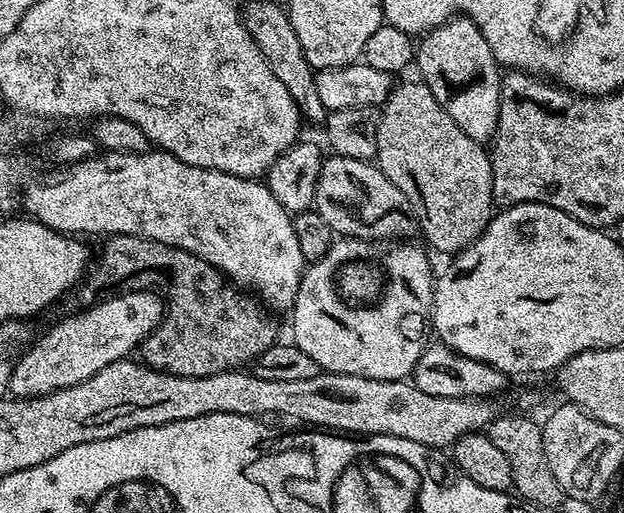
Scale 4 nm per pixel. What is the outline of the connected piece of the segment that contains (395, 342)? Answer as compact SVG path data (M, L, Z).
M351 236L337 238L323 258L306 267L291 309L291 340L303 354L315 358L322 370L376 380L412 377L413 368L427 347L425 335L431 332L435 271L429 265L430 253L420 243L399 243L403 242L374 242Z

